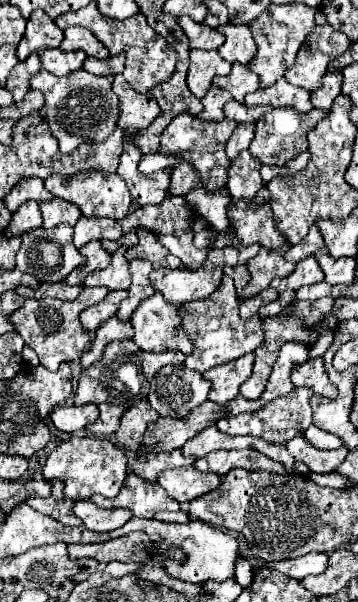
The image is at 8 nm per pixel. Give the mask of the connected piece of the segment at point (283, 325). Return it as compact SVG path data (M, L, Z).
M328 297L328 299L320 299L320 301L314 301L314 303L308 303L308 301L294 301L288 305L288 309L280 311L278 315L274 317L268 317L262 321L262 331L264 331L264 341L262 345L254 351L256 353L256 361L254 361L254 371L250 375L250 379L246 379L242 385L240 385L240 393L246 397L246 399L260 399L264 389L266 389L266 383L268 383L268 377L270 377L270 371L272 371L272 365L276 363L278 359L278 351L280 351L280 345L284 341L302 341L302 343L316 343L316 337L318 333L322 333L324 329L336 329L338 321L336 317L332 317L332 305L334 301Z

